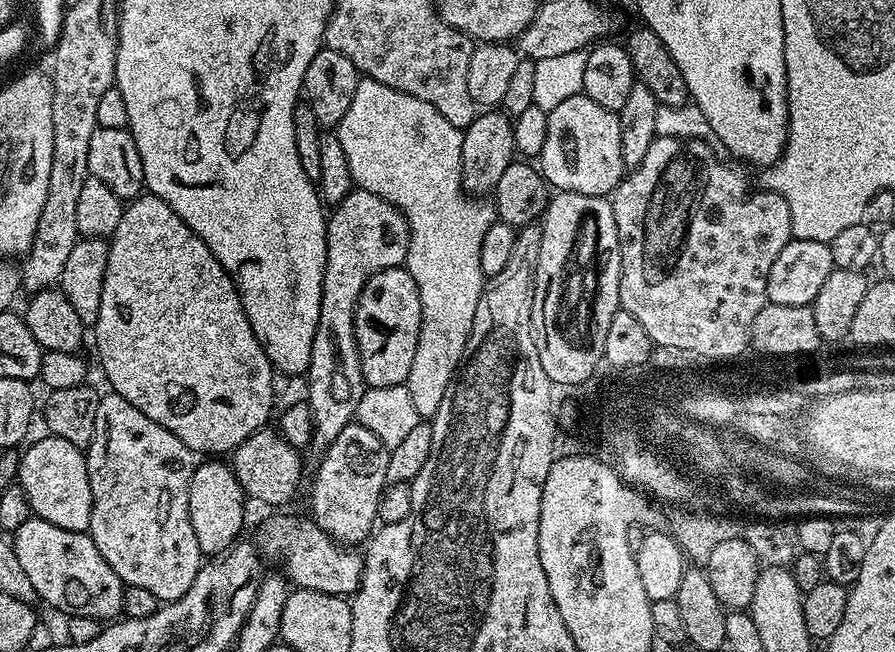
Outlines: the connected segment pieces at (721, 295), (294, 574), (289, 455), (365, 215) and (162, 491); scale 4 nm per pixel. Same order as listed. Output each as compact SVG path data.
M657 136L654 142L650 142L650 150L646 150L646 158L642 158L642 162L634 169L631 169L625 175L624 179L620 181L620 185L616 187L616 191L611 193L610 199L612 202L612 209L614 210L614 222L618 226L618 242L620 243L620 306L623 311L634 314L634 318L638 318L638 323L641 324L642 330L646 330L648 337L652 339L653 345L657 349L674 347L675 349L694 350L695 353L706 354L708 358L714 356L720 357L725 362L731 361L731 356L745 355L744 347L747 349L750 344L750 337L752 335L752 323L754 318L758 318L758 310L762 310L765 304L768 303L768 295L766 294L766 278L770 274L770 266L774 266L774 258L778 258L778 254L782 254L782 246L786 246L788 241L793 239L792 223L790 222L790 206L786 206L786 202L777 192L771 190L763 190L759 192L758 189L752 188L752 184L739 172L736 168L731 168L728 165L727 159L720 159L713 152L713 145L704 143L702 140L684 139L682 137L660 137Z
M272 516L261 526L260 533L254 536L254 543L265 561L273 560L284 567L283 575L297 588L318 590L322 594L334 594L345 598L351 597L360 588L364 573L363 555L351 547L336 543L311 518L299 520L296 516Z
M265 426L256 431L231 453L232 471L243 486L245 493L264 504L276 506L292 499L302 476L299 449L285 442L275 429Z
M353 187L340 204L331 209L327 217L328 233L326 234L326 266L322 278L322 306L318 314L318 330L314 334L310 366L306 373L308 379L308 397L306 403L312 411L312 443L317 453L323 452L342 434L348 424L353 423L359 402L366 389L362 362L356 345L356 303L362 294L362 286L376 272L384 268L398 268L408 258L408 223L406 218L393 204L370 194L370 190Z
M109 391L100 397L98 414L94 414L94 434L86 449L86 455L90 474L90 494L92 495L92 513L88 532L94 546L98 546L102 558L106 558L106 562L114 570L114 574L118 574L118 578L123 580L125 585L143 586L146 590L150 590L150 594L154 594L157 601L160 602L182 598L182 594L186 594L186 590L190 590L190 582L194 582L202 563L198 538L194 538L194 526L190 526L190 498L188 497L192 471L195 470L198 463L197 457L180 439L174 434L170 434L170 430L166 430L166 426L158 426L158 422L154 422L154 418L146 418L146 414L142 414L142 410L138 410L138 406L130 406L130 402L126 402L126 398L122 398L114 391Z

